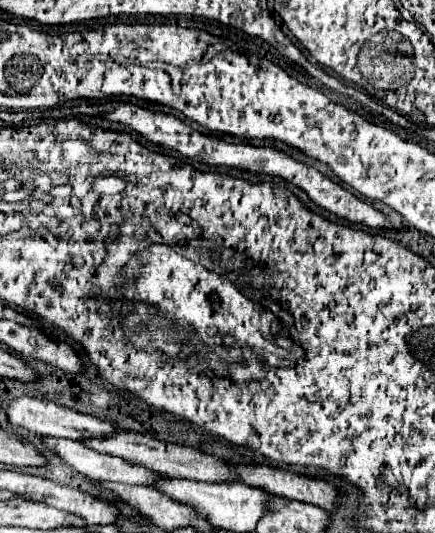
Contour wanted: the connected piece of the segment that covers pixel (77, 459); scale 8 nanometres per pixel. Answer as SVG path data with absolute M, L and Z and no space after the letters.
M43 437L43 443L45 447L55 449L61 455L61 459L67 465L71 465L75 471L95 481L115 481L115 483L127 483L127 485L155 487L157 481L165 479L161 473L155 473L147 467L133 465L109 453L99 453L91 447L87 449L79 441Z

